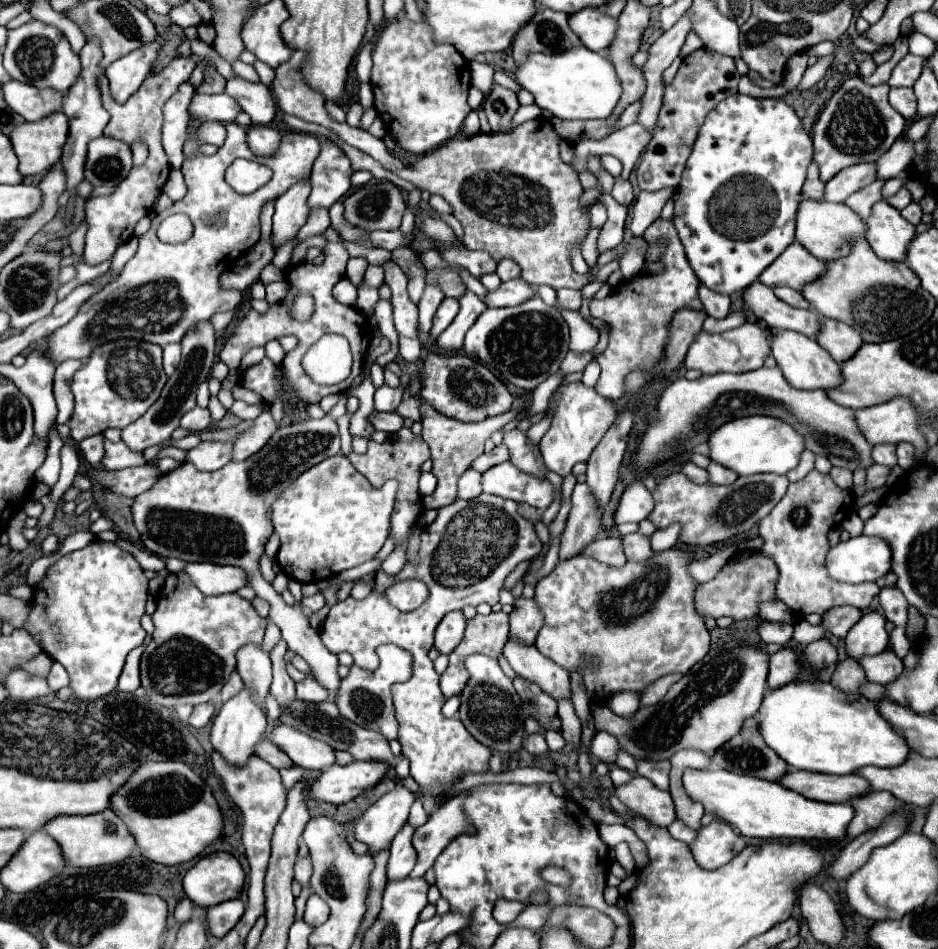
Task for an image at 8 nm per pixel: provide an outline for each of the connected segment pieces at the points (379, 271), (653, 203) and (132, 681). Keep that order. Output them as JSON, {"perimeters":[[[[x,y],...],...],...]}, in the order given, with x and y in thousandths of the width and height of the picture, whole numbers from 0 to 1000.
{"perimeters":[[[[393,280],[389,287],[389,293],[385,297],[385,301],[389,303],[404,303],[408,299],[408,282],[406,280]]],[[[703,200],[703,202],[683,202],[675,217],[675,232],[671,236],[677,249],[686,249],[686,244],[696,236],[698,230],[705,228],[709,213],[715,209],[720,200]]],[[[148,681],[140,687],[140,691],[135,691],[135,700],[131,702],[131,708],[127,712],[127,727],[131,729],[144,729],[148,723],[150,723],[150,717],[148,717],[148,693],[152,689],[155,681]]]]}

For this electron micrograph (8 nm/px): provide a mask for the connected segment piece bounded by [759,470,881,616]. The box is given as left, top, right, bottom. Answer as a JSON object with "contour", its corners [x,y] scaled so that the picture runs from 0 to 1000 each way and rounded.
{"contour":[[[867,495],[856,506],[841,510],[835,527],[809,550],[809,563],[816,569],[811,582],[822,586],[830,599],[828,628],[848,647],[880,647],[882,643],[899,636],[922,643],[929,636],[929,632],[937,626],[939,620],[933,613],[892,613],[886,611],[880,601],[880,588],[884,582],[882,561],[894,550],[899,550],[907,535],[909,523],[905,521],[903,527],[903,516],[897,516],[884,499]]]}

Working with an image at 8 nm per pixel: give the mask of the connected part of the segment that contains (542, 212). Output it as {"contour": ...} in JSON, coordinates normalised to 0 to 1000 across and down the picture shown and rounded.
{"contour":[[[314,53],[310,57],[310,61],[293,74],[295,80],[291,84],[291,97],[293,97],[293,103],[295,103],[295,112],[304,120],[310,120],[310,122],[317,122],[321,126],[336,129],[340,133],[346,133],[346,135],[355,137],[366,150],[370,150],[372,154],[393,162],[408,177],[413,177],[415,181],[423,183],[430,190],[436,190],[447,200],[455,200],[459,204],[470,204],[481,215],[483,228],[489,230],[489,234],[494,238],[494,251],[489,255],[496,261],[519,263],[530,276],[534,272],[545,270],[555,280],[555,291],[568,301],[585,299],[592,306],[596,306],[596,303],[619,306],[628,297],[647,295],[647,291],[651,287],[647,280],[643,280],[639,285],[628,285],[624,289],[615,289],[609,282],[607,261],[613,255],[617,255],[626,249],[628,226],[622,226],[619,219],[617,219],[617,207],[619,207],[622,198],[617,194],[615,181],[596,166],[596,148],[598,145],[592,141],[585,126],[570,124],[570,126],[564,126],[564,129],[547,135],[545,139],[538,139],[538,141],[506,141],[502,145],[483,145],[477,152],[468,154],[466,158],[462,158],[462,160],[453,162],[451,166],[447,166],[440,175],[430,175],[428,169],[421,166],[413,158],[408,148],[396,143],[389,137],[381,137],[381,135],[376,135],[368,129],[361,131],[361,129],[351,124],[351,120],[344,112],[346,103],[342,101],[342,97],[332,93],[327,89],[327,84],[323,82],[323,78],[321,78],[321,70],[323,70],[325,61],[327,61],[327,57],[323,53]]]}

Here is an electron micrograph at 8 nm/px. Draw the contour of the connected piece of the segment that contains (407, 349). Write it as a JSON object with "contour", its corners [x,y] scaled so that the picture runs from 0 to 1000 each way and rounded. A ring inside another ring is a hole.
{"contour":[[[425,356],[425,371],[432,381],[445,381],[449,377],[449,360],[436,358],[436,356]]]}

